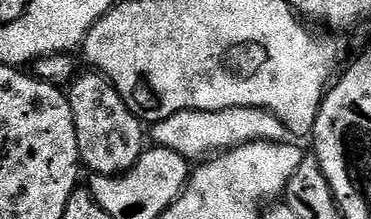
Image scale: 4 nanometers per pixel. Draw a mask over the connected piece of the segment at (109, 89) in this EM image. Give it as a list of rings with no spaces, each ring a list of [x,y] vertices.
[[[95,71],[87,72],[82,74],[81,77],[79,74],[67,90],[70,111],[74,115],[74,127],[78,135],[80,159],[83,168],[89,174],[101,173],[107,177],[115,177],[128,169],[132,169],[134,163],[138,163],[141,153],[146,148],[146,129],[140,118],[133,115],[130,107],[126,107],[122,95],[118,95],[118,91],[110,84],[104,74]]]

